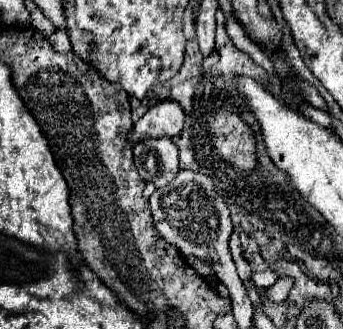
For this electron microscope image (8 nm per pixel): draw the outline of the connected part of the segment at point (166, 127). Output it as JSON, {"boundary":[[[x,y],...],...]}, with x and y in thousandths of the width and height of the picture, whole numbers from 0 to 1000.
{"boundary":[[[466,307],[443,319],[426,350],[391,374],[367,435],[397,441],[426,416],[519,416],[536,368],[536,337],[513,307]]]}

